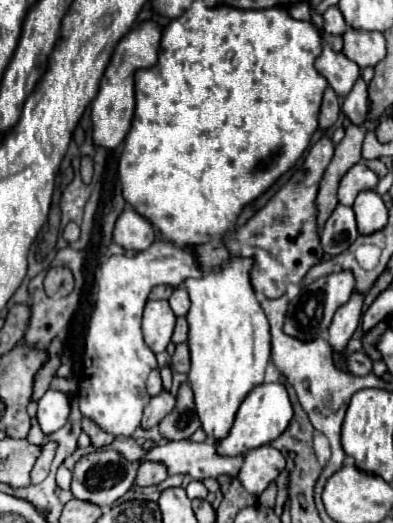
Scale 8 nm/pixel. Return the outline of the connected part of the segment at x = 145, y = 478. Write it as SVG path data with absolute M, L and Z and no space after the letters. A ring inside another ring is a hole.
M146 461L138 467L138 475L136 475L136 485L138 487L148 487L148 485L156 485L160 481L164 481L166 475L166 467L162 463L152 463Z

